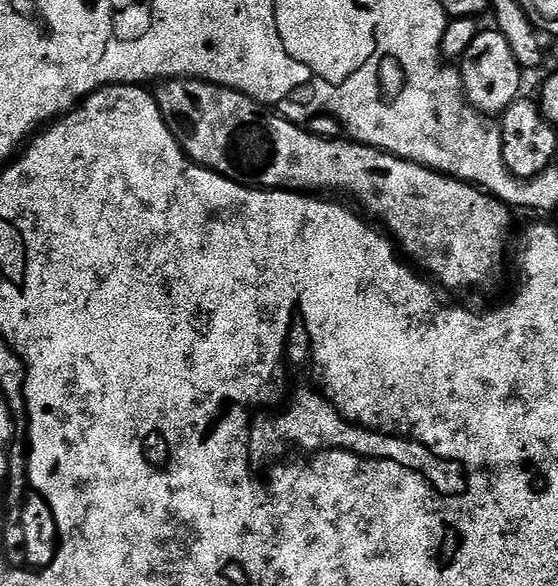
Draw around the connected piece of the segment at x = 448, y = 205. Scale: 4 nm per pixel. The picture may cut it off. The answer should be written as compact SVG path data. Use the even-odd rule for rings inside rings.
M200 78L164 80L154 87L153 93L165 124L179 141L180 150L197 165L252 188L296 192L336 190L339 194L348 194L368 210L366 213L390 235L394 245L416 267L424 266L419 268L426 271L444 291L491 290L498 284L503 274L503 257L507 254L507 237L511 234L512 211L478 186L354 140L330 142L327 138L318 138L307 128L280 118L249 96L233 88L203 82Z

